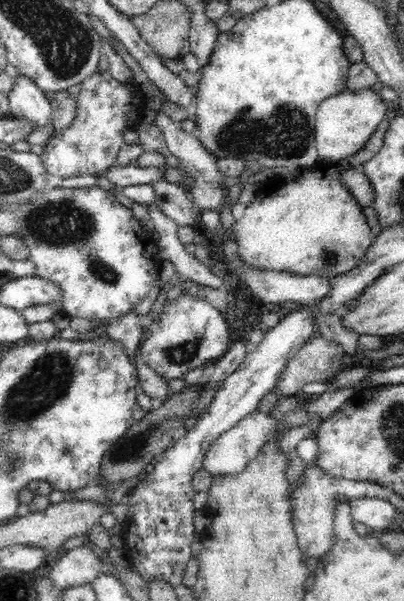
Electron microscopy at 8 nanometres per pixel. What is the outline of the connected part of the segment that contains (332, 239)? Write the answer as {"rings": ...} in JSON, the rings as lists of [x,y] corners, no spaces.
{"rings":[[[319,158],[310,166],[295,167],[293,171],[291,171],[290,174],[286,174],[286,176],[274,176],[262,185],[258,185],[256,198],[246,206],[242,217],[233,224],[235,242],[231,248],[234,249],[238,258],[243,260],[243,264],[245,264],[245,266],[251,266],[252,269],[258,269],[258,271],[266,270],[289,273],[290,275],[297,276],[316,275],[330,278],[334,275],[348,273],[350,270],[356,269],[356,266],[360,264],[361,258],[365,256],[366,250],[369,249],[369,246],[374,242],[376,236],[372,233],[370,226],[368,226],[368,220],[366,220],[366,216],[362,214],[362,210],[358,210],[357,199],[354,197],[352,191],[349,190],[348,185],[346,185],[344,177],[342,177],[342,172],[350,169],[352,169],[352,163],[350,163],[350,159],[348,158]]]}

